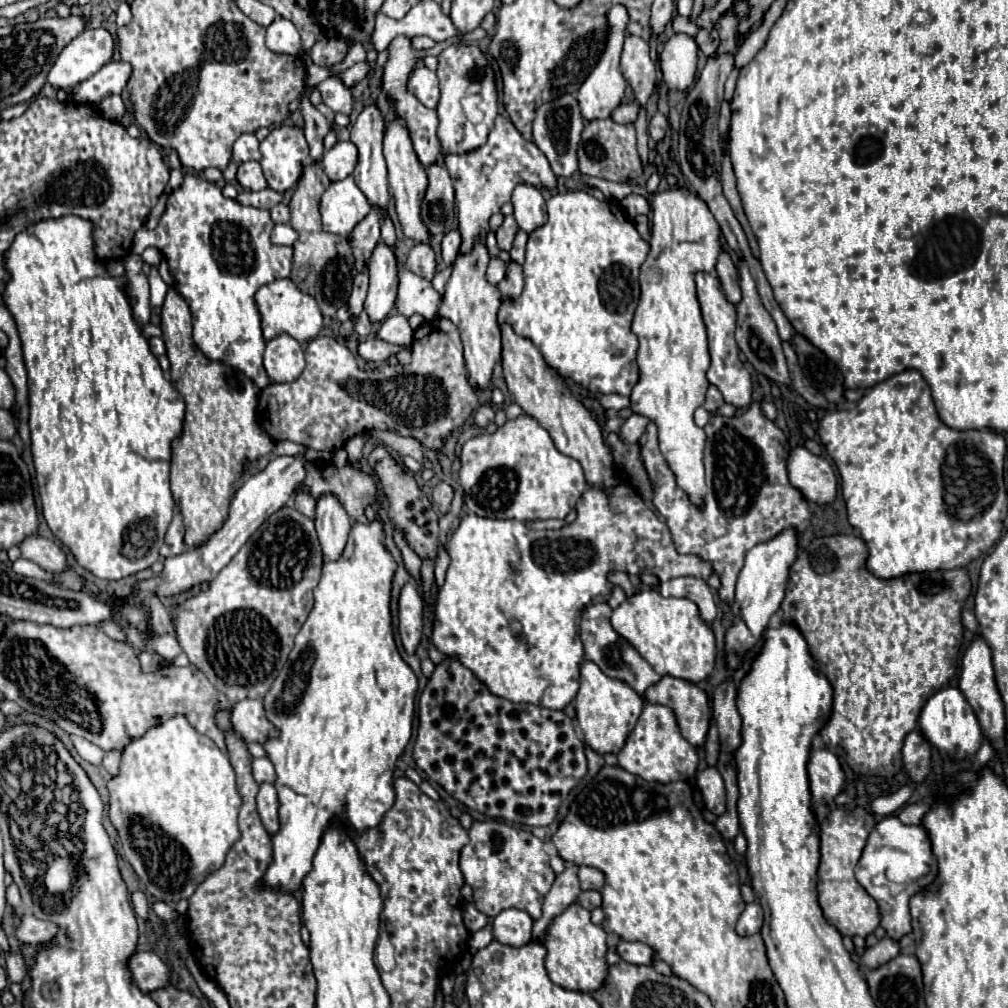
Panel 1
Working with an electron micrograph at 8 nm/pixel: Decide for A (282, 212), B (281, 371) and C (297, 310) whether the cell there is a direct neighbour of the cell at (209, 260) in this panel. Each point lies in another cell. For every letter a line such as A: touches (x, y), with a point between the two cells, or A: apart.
A: touches (270, 217)
B: touches (263, 365)
C: touches (258, 306)

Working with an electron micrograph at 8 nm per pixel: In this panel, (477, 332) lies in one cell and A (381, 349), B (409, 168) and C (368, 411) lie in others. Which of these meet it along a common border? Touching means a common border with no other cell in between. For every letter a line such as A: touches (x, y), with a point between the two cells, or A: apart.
A: apart
B: apart
C: touches (462, 347)

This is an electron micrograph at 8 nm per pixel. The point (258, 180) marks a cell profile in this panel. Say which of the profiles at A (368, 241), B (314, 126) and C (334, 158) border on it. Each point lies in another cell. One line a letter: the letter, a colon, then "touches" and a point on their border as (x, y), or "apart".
A: apart
B: apart
C: apart

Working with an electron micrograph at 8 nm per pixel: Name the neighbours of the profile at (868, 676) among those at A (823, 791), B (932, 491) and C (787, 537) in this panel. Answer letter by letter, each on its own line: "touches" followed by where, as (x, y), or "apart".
A: touches (834, 755)
B: touches (899, 575)
C: touches (787, 581)

